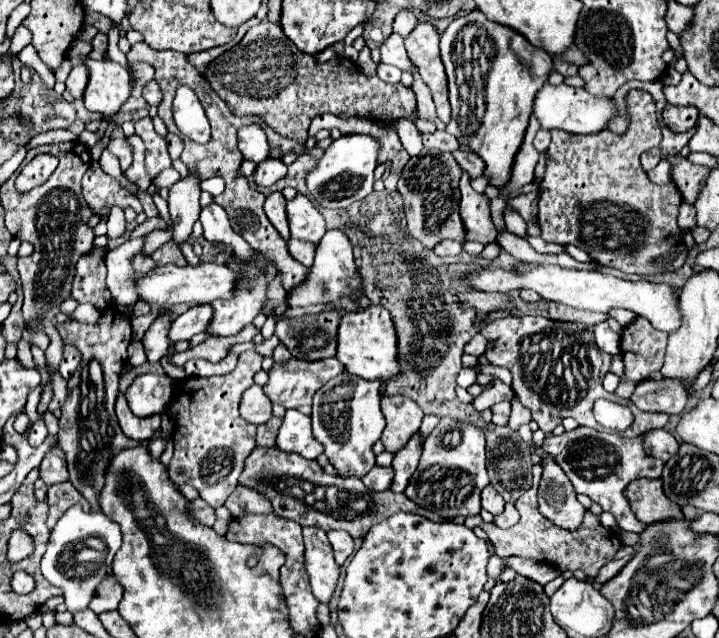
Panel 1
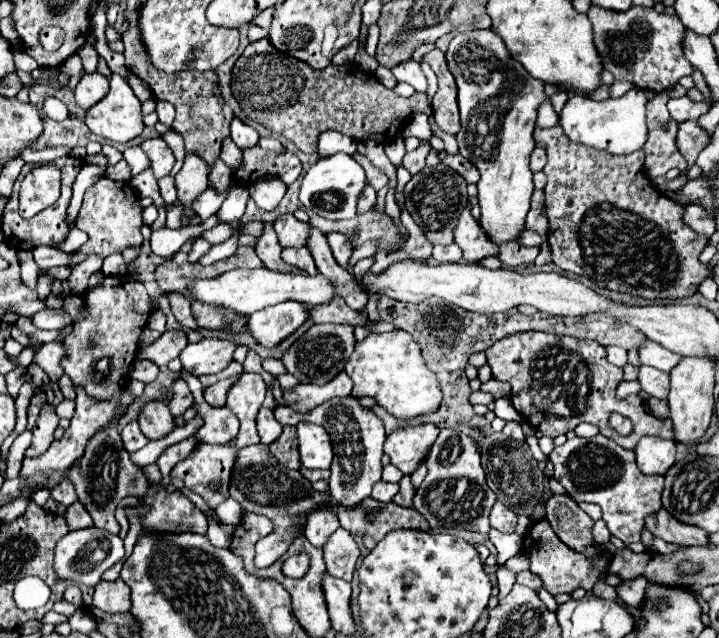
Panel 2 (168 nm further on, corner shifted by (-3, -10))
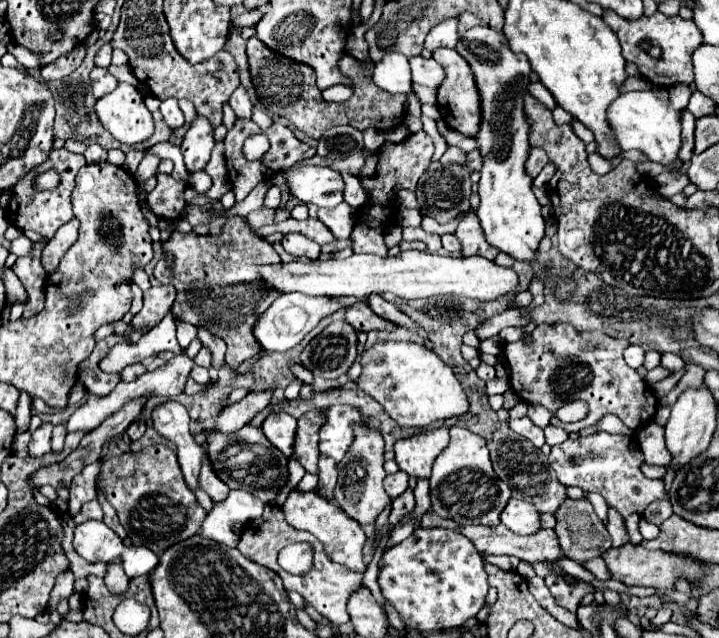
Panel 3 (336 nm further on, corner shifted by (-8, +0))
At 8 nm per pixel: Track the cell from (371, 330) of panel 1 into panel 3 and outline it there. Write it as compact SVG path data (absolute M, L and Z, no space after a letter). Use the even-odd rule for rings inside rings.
M376 342L360 356L362 374L356 384L370 394L400 426L428 426L468 410L464 388L430 348L416 342Z

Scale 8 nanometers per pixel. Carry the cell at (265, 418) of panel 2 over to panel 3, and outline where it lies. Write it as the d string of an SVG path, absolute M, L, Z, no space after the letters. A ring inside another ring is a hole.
M286 412L270 414L262 422L262 432L282 454L288 454L288 456L292 454L292 438L296 434L296 418L292 418Z

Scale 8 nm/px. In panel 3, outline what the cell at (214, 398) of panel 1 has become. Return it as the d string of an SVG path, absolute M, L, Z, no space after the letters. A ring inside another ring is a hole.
M208 454L204 456L202 470L200 470L200 476L198 476L198 484L200 484L200 488L202 488L202 490L204 490L204 492L214 500L214 502L224 500L224 498L228 496L228 492L230 492L228 484L226 484L226 482L222 482L222 480L218 478L218 474L214 472L212 462L210 462Z

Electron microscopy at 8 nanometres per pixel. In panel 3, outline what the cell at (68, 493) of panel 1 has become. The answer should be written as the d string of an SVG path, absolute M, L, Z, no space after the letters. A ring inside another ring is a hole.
M96 500L86 502L86 504L80 508L80 512L74 516L74 522L80 524L80 522L86 522L86 520L90 520L90 518L102 520L102 508L100 508L100 504L98 504Z

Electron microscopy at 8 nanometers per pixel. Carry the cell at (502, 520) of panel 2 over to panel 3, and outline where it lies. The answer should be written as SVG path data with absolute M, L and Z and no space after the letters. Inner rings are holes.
M510 498L506 508L500 514L500 520L506 528L510 528L516 534L528 536L540 530L540 518L538 512L532 504L518 500L518 498Z

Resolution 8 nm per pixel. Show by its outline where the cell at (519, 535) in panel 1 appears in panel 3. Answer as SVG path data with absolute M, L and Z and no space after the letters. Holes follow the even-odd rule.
M546 562L550 566L550 574L546 576L546 586L550 588L554 600L564 606L570 612L576 612L580 600L584 594L588 592L596 592L596 588L590 582L584 582L580 578L572 578L572 582L568 582L568 578L562 574L562 566L558 562Z

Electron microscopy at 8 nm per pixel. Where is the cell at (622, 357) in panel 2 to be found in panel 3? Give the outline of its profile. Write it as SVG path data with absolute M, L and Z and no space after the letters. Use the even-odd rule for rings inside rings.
M630 344L630 346L624 350L624 360L626 360L628 366L640 368L642 362L644 362L644 350L642 350L638 344Z

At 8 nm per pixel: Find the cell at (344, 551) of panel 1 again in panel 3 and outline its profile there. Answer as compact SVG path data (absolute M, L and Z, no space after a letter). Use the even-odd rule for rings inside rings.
M294 488L290 490L286 502L282 504L282 512L290 526L298 530L308 530L316 538L320 538L332 562L338 562L354 572L366 570L366 564L362 560L362 548L366 544L366 534L362 532L358 522L354 522L348 514L344 514L344 510L340 510L340 506L336 506L334 502L324 502L324 498L320 498L316 492L302 492Z

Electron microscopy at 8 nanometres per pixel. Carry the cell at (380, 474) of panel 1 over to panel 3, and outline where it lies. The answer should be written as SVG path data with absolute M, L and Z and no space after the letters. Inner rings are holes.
M402 470L384 478L384 490L390 498L400 496L406 488L408 488L408 474L404 474Z

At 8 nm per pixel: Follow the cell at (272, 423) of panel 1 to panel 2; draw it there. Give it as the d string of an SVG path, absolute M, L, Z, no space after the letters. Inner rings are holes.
M285 426L279 440L269 446L271 454L287 468L299 470L299 450L295 448L295 426Z

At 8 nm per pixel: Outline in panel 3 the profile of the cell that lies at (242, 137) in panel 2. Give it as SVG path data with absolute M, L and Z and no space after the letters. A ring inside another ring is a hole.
M238 86L230 98L230 108L234 110L234 114L238 118L252 118L252 104L250 104L250 98L246 94L246 90L242 86Z

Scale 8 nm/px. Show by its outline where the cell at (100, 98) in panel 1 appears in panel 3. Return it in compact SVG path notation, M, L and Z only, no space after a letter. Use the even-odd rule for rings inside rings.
M120 82L118 88L114 92L106 94L104 98L100 98L94 108L96 108L96 116L102 122L102 126L122 144L138 144L142 140L150 138L154 132L154 120L144 104L144 96L132 84Z

